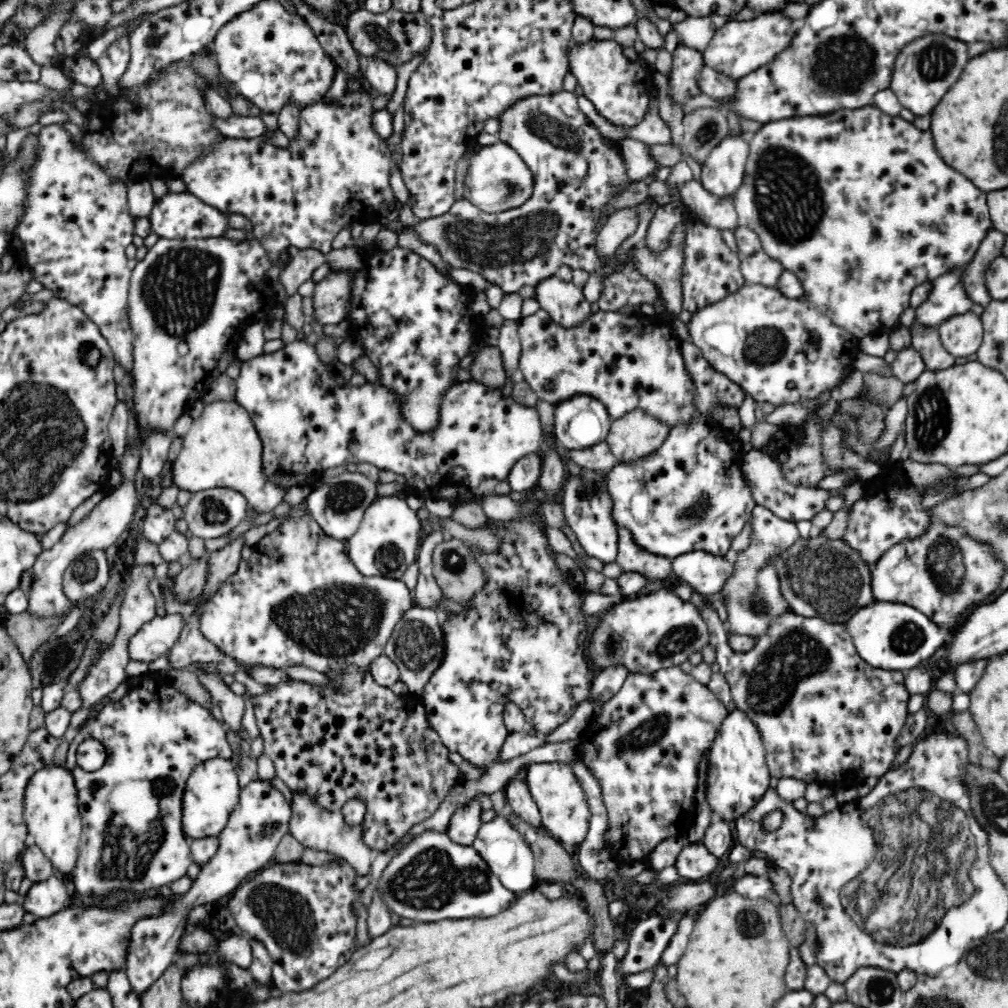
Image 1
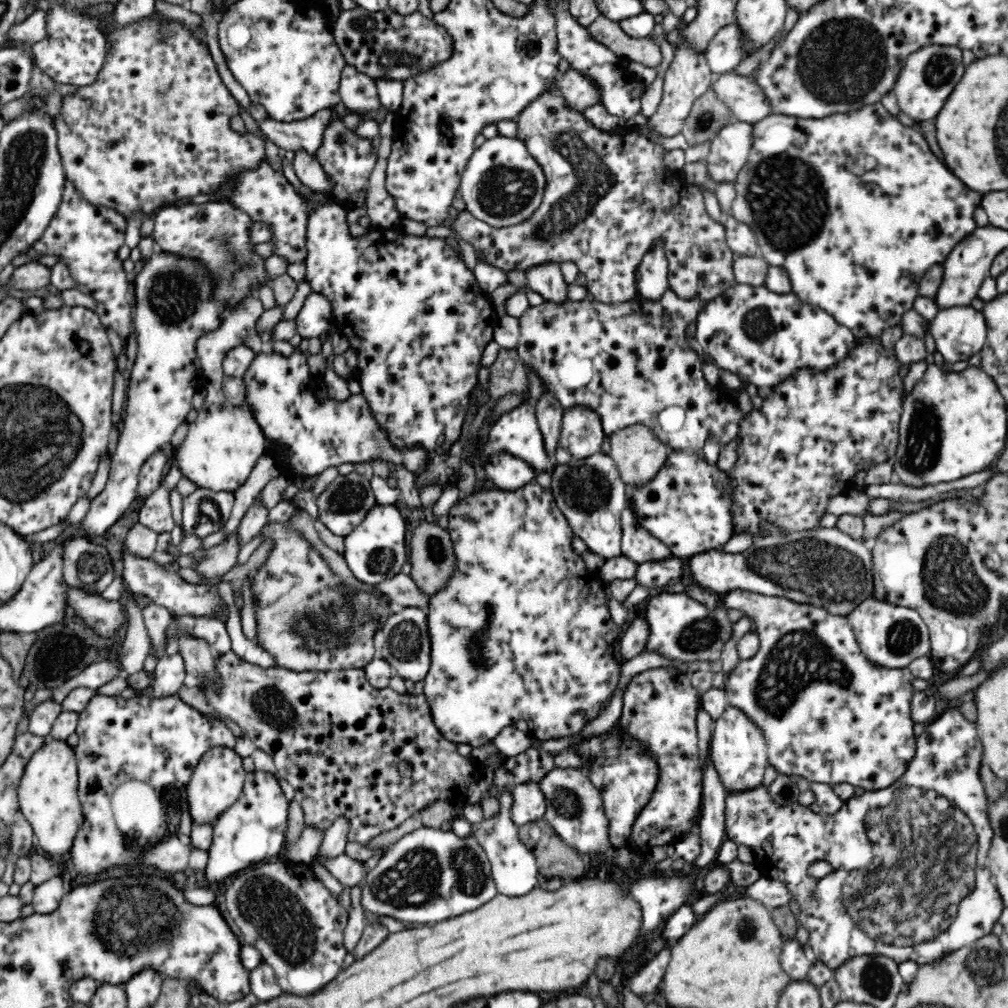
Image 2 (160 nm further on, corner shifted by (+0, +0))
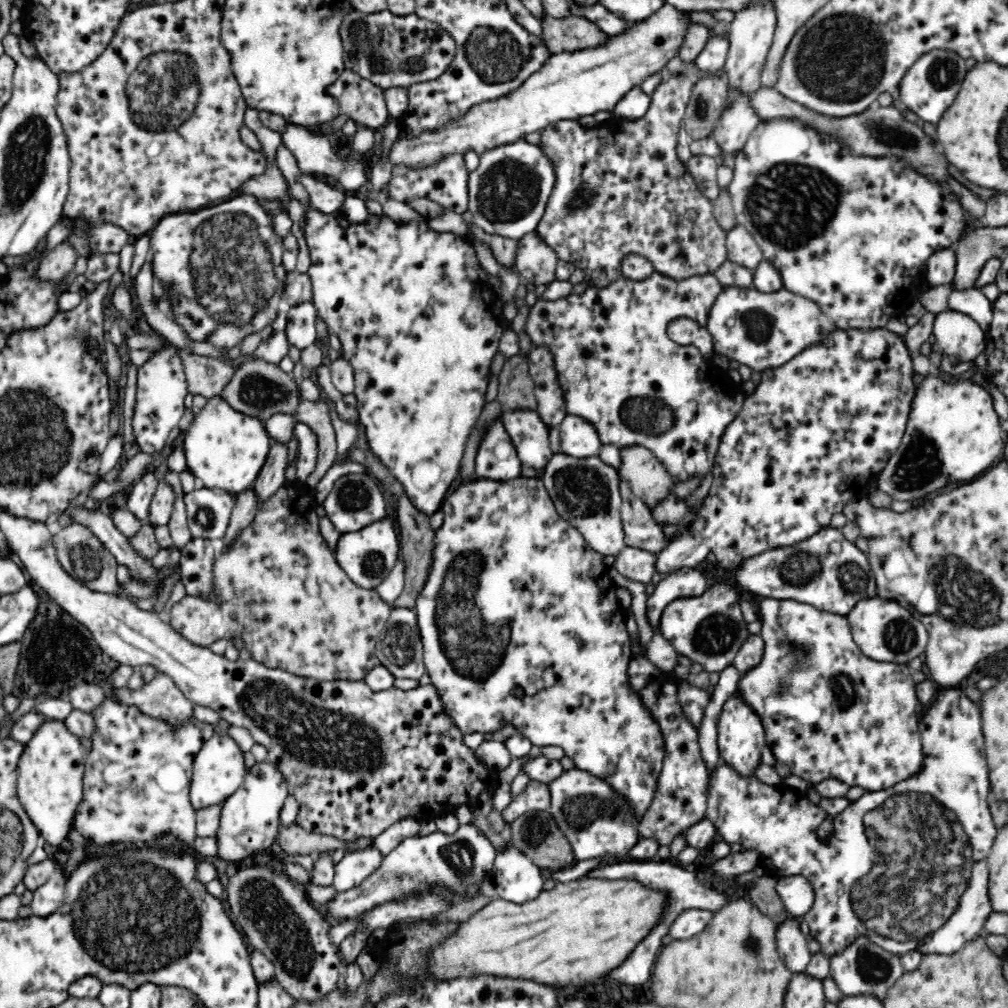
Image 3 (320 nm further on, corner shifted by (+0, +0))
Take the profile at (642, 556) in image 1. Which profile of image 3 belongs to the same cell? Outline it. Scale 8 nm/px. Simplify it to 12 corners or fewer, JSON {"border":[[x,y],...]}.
{"border":[[619,472],[625,543],[660,552],[664,529]]}

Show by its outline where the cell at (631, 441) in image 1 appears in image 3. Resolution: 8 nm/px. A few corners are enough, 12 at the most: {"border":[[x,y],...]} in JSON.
{"border":[[646,447],[622,449],[619,476],[650,512],[676,483]]}

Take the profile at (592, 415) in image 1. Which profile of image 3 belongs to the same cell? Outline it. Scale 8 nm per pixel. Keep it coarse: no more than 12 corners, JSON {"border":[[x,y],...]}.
{"border":[[567,414],[558,426],[560,452],[581,459],[603,444],[592,423]]}

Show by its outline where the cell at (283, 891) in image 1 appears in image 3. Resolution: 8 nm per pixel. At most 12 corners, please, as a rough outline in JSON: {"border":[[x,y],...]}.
{"border":[[264,865],[226,886],[231,915],[297,1001],[343,973],[337,922]]}

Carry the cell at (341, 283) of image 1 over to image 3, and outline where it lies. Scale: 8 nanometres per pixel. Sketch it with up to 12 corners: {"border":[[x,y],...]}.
{"border":[[311,301],[292,305],[284,332],[288,346],[317,343],[317,314]]}

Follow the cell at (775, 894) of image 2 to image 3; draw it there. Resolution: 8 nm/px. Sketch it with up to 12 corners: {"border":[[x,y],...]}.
{"border":[[801,875],[779,878],[776,890],[790,915],[804,916],[815,899]]}

